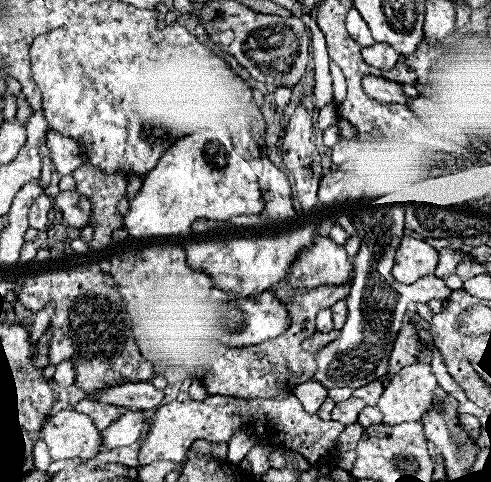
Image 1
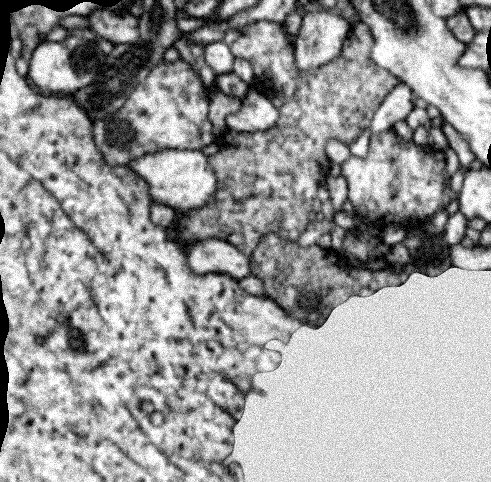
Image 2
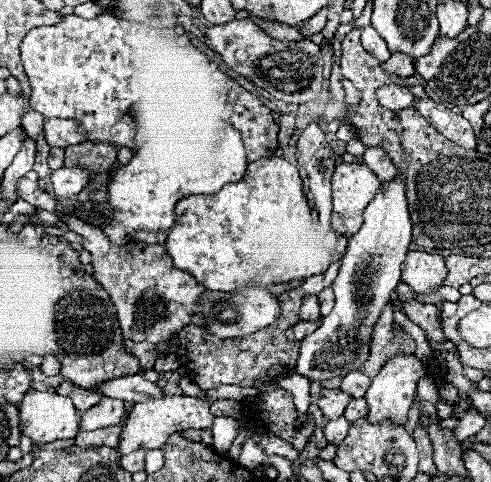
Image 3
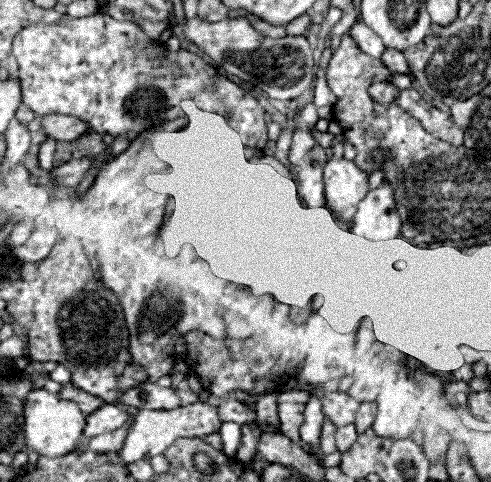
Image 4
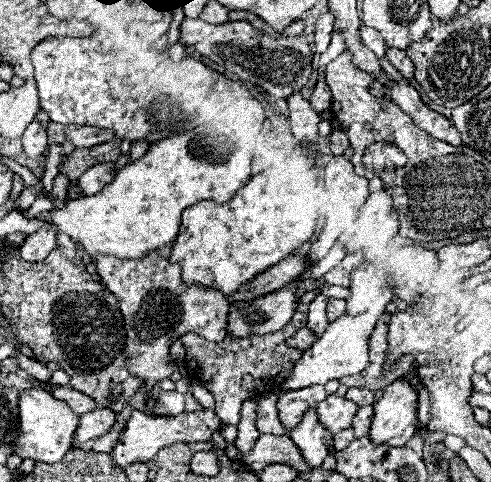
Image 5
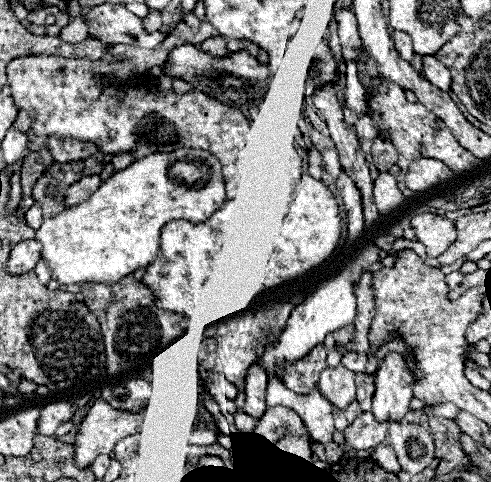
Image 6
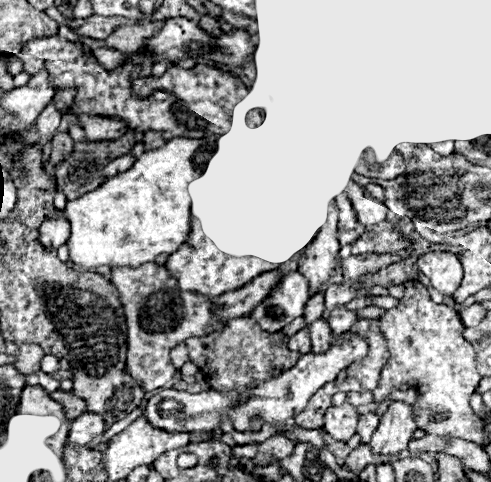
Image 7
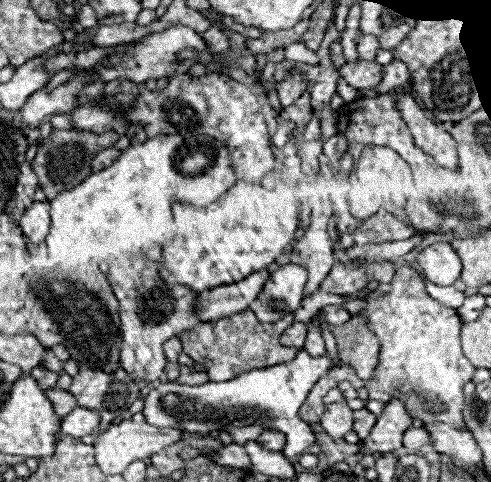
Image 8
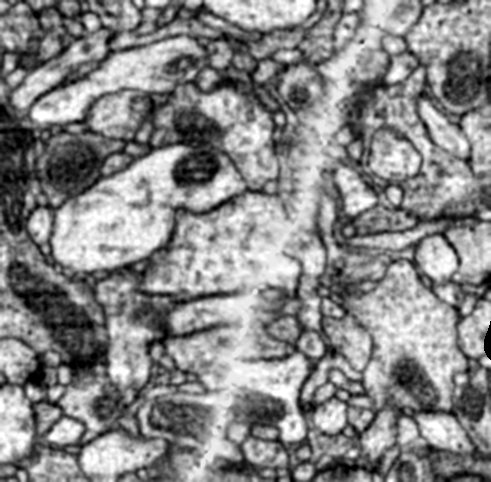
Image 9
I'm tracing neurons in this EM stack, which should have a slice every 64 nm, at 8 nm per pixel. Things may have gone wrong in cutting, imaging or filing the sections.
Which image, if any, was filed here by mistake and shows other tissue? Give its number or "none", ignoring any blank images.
2

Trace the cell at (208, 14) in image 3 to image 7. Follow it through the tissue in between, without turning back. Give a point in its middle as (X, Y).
(208, 23)

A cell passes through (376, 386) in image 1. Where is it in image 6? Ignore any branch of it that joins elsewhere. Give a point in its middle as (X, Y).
(356, 363)

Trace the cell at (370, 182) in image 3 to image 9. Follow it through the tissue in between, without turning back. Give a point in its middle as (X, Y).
(358, 197)

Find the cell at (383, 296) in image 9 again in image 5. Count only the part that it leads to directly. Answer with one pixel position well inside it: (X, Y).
(444, 360)

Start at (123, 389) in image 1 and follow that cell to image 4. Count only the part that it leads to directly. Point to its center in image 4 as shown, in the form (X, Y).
(148, 396)

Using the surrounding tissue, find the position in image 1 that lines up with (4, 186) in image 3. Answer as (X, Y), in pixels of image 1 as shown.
(15, 213)

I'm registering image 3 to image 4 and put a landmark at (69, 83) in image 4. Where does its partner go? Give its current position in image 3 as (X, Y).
(78, 88)

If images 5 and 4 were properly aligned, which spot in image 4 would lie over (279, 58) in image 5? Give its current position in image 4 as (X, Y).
(277, 58)

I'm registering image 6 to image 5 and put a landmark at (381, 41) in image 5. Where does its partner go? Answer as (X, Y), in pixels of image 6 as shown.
(412, 45)

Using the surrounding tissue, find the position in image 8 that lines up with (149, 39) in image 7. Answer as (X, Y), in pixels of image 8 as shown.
(153, 45)

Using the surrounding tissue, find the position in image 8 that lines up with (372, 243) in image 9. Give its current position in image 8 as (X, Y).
(377, 250)

